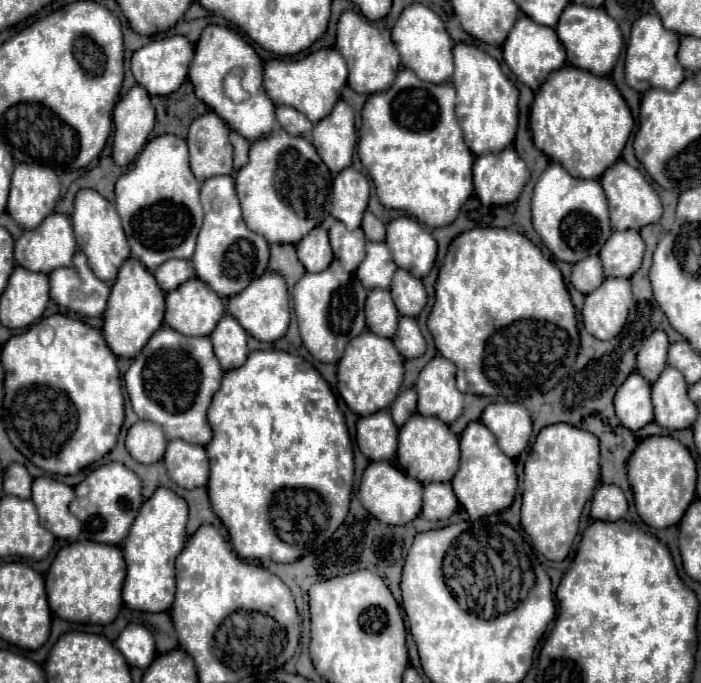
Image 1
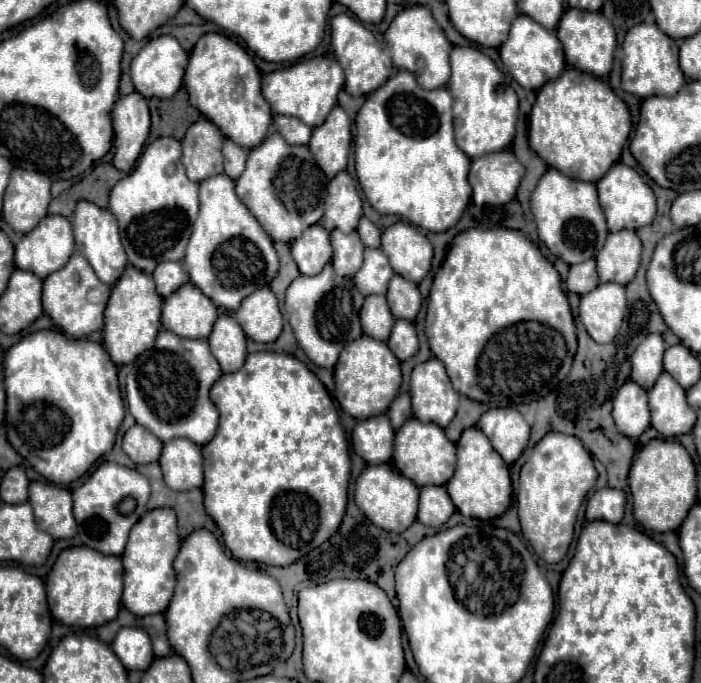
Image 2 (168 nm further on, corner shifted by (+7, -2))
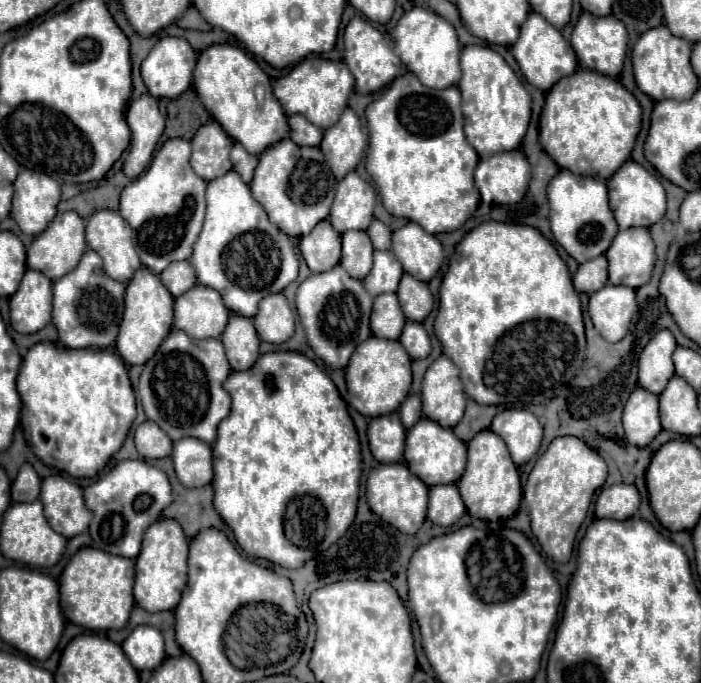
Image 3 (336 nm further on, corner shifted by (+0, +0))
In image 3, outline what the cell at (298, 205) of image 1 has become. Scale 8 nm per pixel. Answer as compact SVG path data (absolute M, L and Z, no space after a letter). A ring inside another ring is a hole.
M290 138L262 152L254 180L250 182L254 198L264 206L270 220L288 236L306 236L318 222L328 218L334 186L336 178L324 166L324 154L320 148L298 146Z

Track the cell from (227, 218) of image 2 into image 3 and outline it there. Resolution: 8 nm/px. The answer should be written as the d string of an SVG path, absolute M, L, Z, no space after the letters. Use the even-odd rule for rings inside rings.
M234 170L208 182L206 220L198 242L194 242L190 264L200 284L218 290L226 308L246 318L258 312L262 298L282 292L294 282L300 266L292 238L270 222L266 210L252 198L250 186Z

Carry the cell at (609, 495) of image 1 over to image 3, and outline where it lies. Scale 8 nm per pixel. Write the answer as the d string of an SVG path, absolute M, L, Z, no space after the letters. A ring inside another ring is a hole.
M614 484L602 488L596 498L596 518L626 520L638 512L640 494L632 484Z

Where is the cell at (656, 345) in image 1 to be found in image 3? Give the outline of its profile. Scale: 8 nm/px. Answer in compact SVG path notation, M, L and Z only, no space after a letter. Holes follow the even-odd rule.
M660 330L638 358L638 384L652 394L660 394L666 382L674 376L672 354L676 350L676 340L670 330Z

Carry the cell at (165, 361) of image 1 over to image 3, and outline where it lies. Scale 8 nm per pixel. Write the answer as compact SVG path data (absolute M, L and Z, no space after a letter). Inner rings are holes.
M172 330L168 334L168 338L162 342L160 350L154 354L154 358L144 364L144 372L140 376L140 386L138 386L142 408L148 416L148 420L158 422L158 426L162 426L162 430L174 442L178 442L180 438L192 436L206 444L212 444L216 440L218 424L230 412L230 394L222 388L228 374L230 374L230 364L226 362L226 354L224 354L224 346L222 346L220 338L194 340L182 330Z

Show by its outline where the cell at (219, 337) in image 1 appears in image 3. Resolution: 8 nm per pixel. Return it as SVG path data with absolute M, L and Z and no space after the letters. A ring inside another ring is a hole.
M232 314L220 340L226 348L226 358L232 370L248 370L260 356L260 338L252 320L246 316Z

